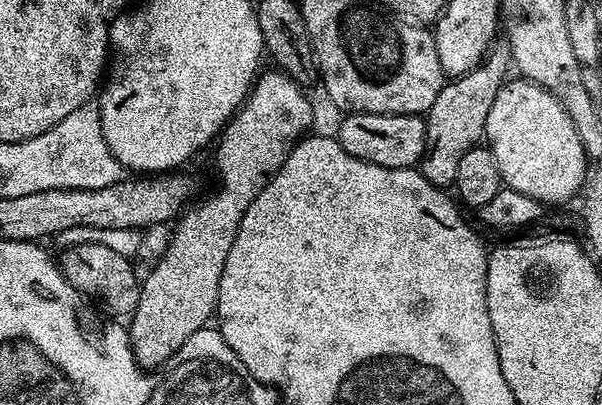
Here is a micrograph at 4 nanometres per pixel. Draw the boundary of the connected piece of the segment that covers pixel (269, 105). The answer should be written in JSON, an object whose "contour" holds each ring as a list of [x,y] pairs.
{"contour":[[[279,69],[261,73],[243,106],[228,119],[227,126],[215,139],[216,174],[220,183],[213,194],[205,196],[204,202],[189,205],[175,219],[172,239],[164,255],[153,264],[148,275],[143,275],[138,308],[126,326],[136,363],[145,370],[152,372],[163,366],[194,332],[205,329],[211,323],[208,321],[213,321],[222,268],[226,256],[230,256],[230,244],[234,244],[246,208],[250,208],[268,179],[278,172],[297,142],[309,133],[312,102],[300,90],[303,90],[301,83]]]}

